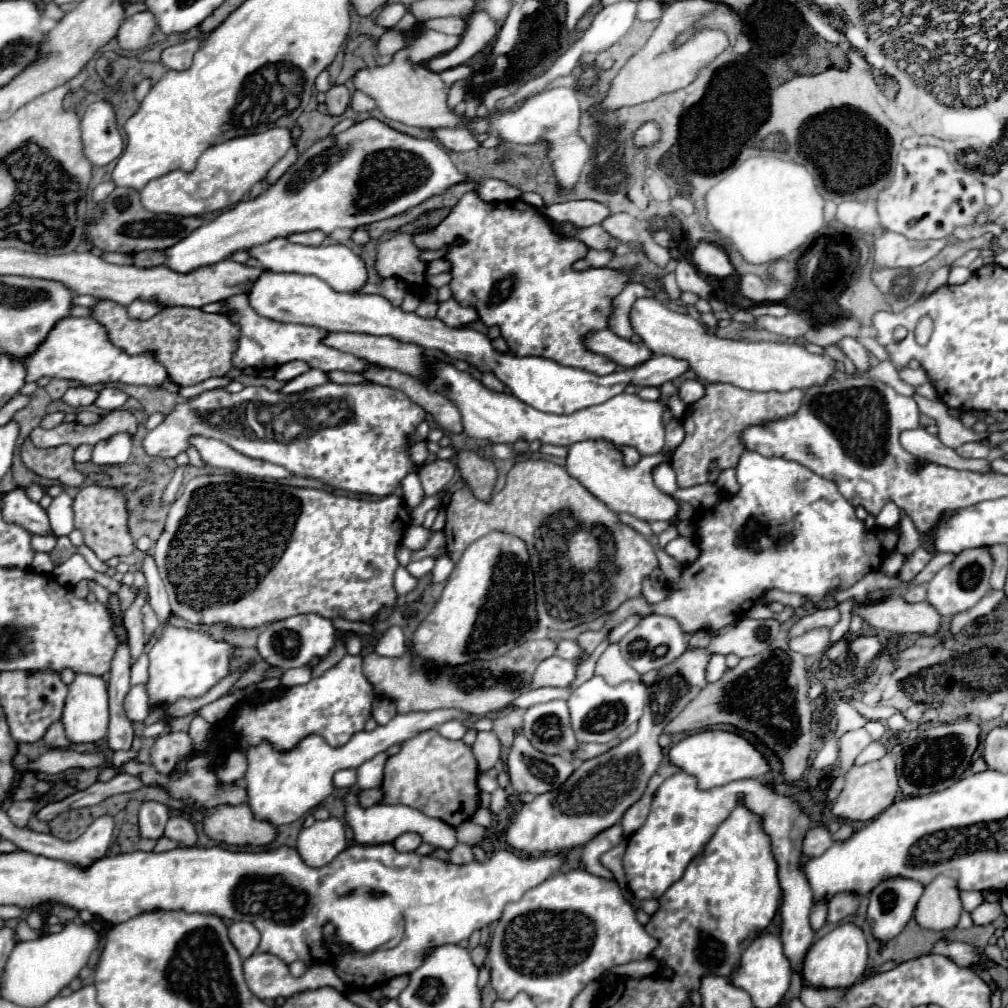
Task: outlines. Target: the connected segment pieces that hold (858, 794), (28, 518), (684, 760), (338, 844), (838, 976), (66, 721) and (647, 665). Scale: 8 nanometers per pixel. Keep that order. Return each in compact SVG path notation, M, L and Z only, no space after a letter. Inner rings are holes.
M890 754L872 764L862 764L862 766L852 764L850 770L846 772L844 788L832 806L832 814L848 822L868 822L880 816L894 802L896 792L898 792L898 776L896 776L896 764Z
M16 488L8 494L4 494L2 500L4 500L2 514L4 514L6 522L16 522L32 534L52 536L52 528L50 528L46 510L40 504L28 500L24 488Z
M706 730L682 738L678 744L672 744L668 750L668 762L678 770L694 776L698 788L716 788L742 778L760 778L768 772L768 762L764 756L742 736L724 732L724 730Z
M330 816L328 820L314 822L310 828L302 828L296 850L308 866L320 868L332 862L346 846L344 824Z
M844 922L820 938L806 954L804 984L818 988L846 988L852 986L868 966L868 942L860 926Z
M76 674L68 686L66 706L62 712L62 724L70 742L98 742L108 732L108 688L102 676Z
M646 616L634 626L634 630L630 630L624 636L624 658L630 662L630 666L638 674L646 674L650 670L658 670L658 668L670 664L672 660L676 660L686 650L688 638L690 636L680 630L680 626L676 624L674 618L670 618L670 616Z

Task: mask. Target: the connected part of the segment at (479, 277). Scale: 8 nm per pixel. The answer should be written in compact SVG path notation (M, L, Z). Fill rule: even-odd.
M466 192L454 206L452 214L426 234L418 234L414 238L414 244L426 250L452 244L446 256L452 262L452 296L460 304L474 304L478 308L480 320L486 326L500 326L512 354L550 358L558 364L582 368L598 376L612 374L616 370L616 364L610 358L588 352L582 346L582 336L590 330L608 328L610 300L626 286L628 276L626 272L616 272L608 268L590 268L586 272L574 270L572 264L586 254L586 244L580 240L566 240L554 234L550 222L536 208L520 200L482 202L476 192ZM456 236L462 236L466 244L454 246Z

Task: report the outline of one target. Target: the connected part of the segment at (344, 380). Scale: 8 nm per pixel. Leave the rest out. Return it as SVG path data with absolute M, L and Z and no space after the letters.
M330 372L328 374L332 382L338 382L338 384L364 384L364 382L370 382L368 378L364 378L362 374L352 374L352 372Z

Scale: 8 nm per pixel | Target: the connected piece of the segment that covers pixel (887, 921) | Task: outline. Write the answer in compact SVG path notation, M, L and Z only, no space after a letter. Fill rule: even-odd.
M908 878L884 880L870 892L868 920L872 924L874 938L882 946L906 928L922 892L924 888L916 880Z

